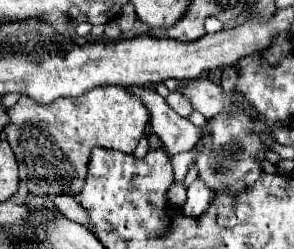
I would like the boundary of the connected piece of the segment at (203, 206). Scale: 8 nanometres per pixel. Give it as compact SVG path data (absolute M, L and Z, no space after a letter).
M197 178L189 188L187 188L187 202L183 206L183 212L187 216L199 216L207 210L209 206L209 196L213 198L213 192L209 190L209 186L205 186L205 182L201 178Z

